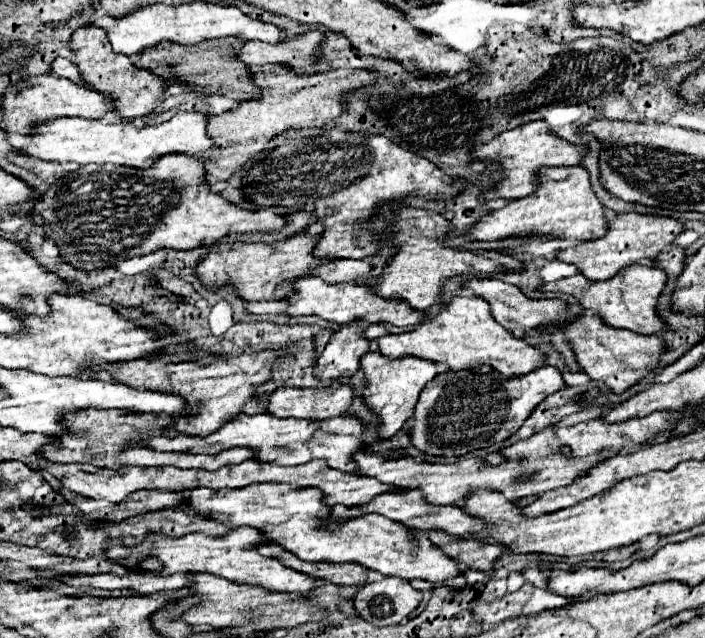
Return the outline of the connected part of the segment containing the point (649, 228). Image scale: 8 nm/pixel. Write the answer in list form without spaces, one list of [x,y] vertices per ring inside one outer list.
[[[623,214],[609,220],[609,230],[605,236],[587,240],[575,248],[559,250],[557,260],[575,264],[581,274],[585,274],[589,280],[609,280],[623,268],[631,264],[639,264],[643,258],[655,260],[657,254],[675,244],[675,238],[685,230],[683,222],[671,218],[671,216],[659,216],[659,214]]]

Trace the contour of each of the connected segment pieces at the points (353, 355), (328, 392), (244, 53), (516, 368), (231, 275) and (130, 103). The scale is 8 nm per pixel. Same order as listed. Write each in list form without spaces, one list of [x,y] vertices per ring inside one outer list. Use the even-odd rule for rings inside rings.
[[[361,320],[351,324],[343,324],[325,346],[321,358],[315,366],[315,376],[321,380],[353,376],[359,370],[361,356],[369,352],[371,340],[367,340],[365,332],[357,332]]]
[[[349,384],[337,388],[277,388],[269,396],[269,412],[277,418],[307,418],[307,420],[325,420],[343,416],[353,402],[355,390]]]
[[[319,30],[293,36],[287,42],[279,44],[263,44],[257,40],[245,42],[241,50],[241,60],[249,66],[263,64],[287,64],[291,68],[309,68],[319,62],[317,48],[323,42],[323,34]]]
[[[453,298],[441,314],[429,318],[409,332],[387,334],[379,340],[379,352],[389,358],[417,356],[433,362],[445,362],[451,370],[467,370],[489,364],[497,368],[503,376],[527,374],[541,368],[547,356],[537,348],[527,344],[523,338],[515,338],[491,316],[491,306],[483,298]]]
[[[299,234],[275,244],[221,244],[213,248],[197,266],[197,276],[207,288],[217,288],[225,282],[235,286],[237,296],[247,302],[253,300],[279,300],[285,298],[285,280],[299,280],[303,276],[321,276],[329,284],[355,282],[359,278],[367,278],[373,274],[373,266],[365,260],[349,260],[349,258],[317,258],[313,256],[313,248],[319,242],[319,234]]]
[[[81,26],[71,36],[71,50],[75,52],[75,64],[79,66],[79,72],[83,80],[93,86],[95,90],[103,94],[111,94],[117,102],[117,110],[123,118],[133,120],[137,116],[151,114],[159,102],[165,100],[165,92],[169,88],[169,82],[163,76],[153,74],[151,70],[137,68],[129,56],[115,54],[111,50],[107,32],[99,26]]]

